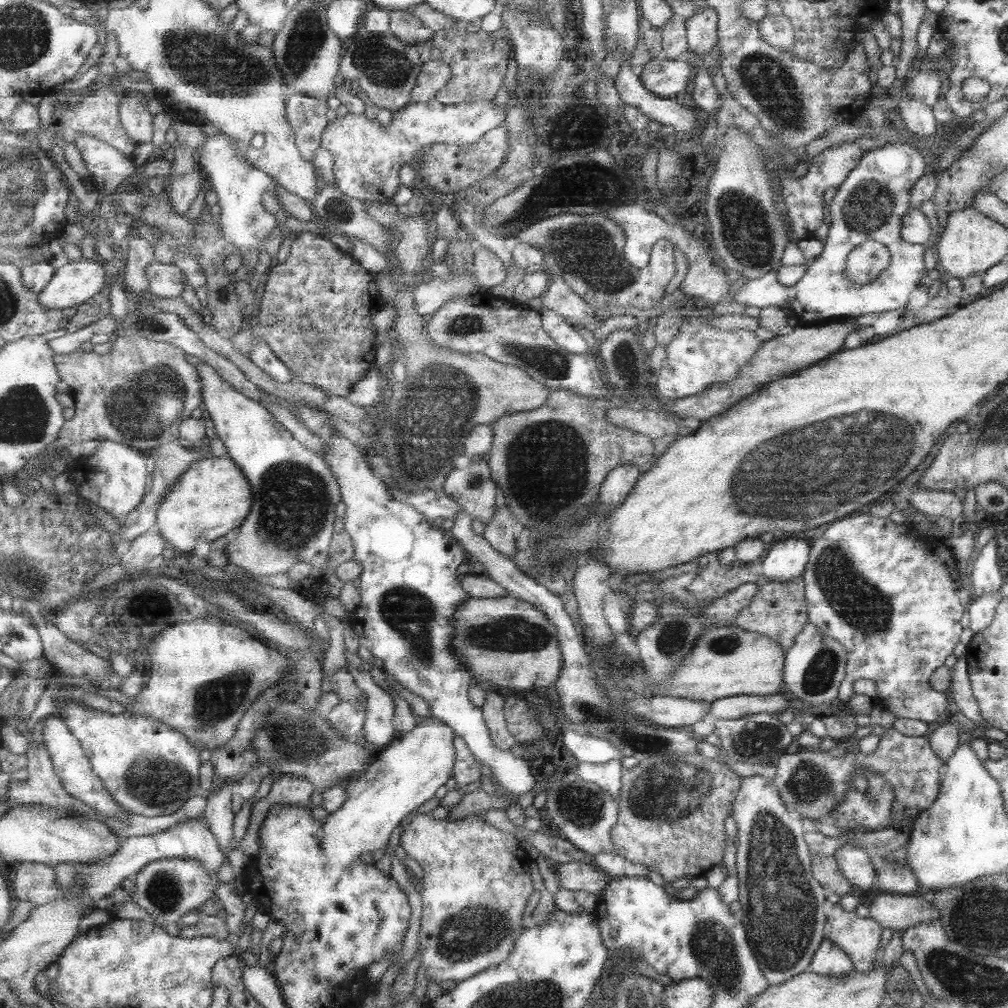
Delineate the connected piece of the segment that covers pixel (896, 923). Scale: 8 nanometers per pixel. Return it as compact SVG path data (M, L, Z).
M885 892L873 898L868 905L868 917L881 928L891 931L928 923L935 920L937 915L928 896L922 893L901 895Z

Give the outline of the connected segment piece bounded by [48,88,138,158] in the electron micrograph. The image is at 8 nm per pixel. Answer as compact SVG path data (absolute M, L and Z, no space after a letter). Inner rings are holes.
M94 88L94 91L94 94L79 99L75 107L74 105L66 104L66 108L61 109L59 114L55 114L55 111L53 111L54 123L49 125L48 130L56 132L57 136L73 144L73 146L76 146L77 137L89 135L110 144L113 148L133 158L133 152L135 152L138 142L135 142L128 135L128 131L124 129L124 126L121 126L121 120L119 120L119 102L123 98L119 98L119 94L115 90L111 90L111 88L101 88L101 90Z

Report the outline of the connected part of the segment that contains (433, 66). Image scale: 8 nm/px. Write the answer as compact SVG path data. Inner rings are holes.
M443 60L427 61L418 73L416 85L407 96L408 104L412 102L429 102L447 89L452 77L452 67Z

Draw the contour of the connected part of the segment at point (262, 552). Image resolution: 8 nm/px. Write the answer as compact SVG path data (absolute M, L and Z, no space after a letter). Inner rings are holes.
M206 363L200 364L198 368L201 378L203 378L204 408L207 410L211 418L209 423L213 424L216 428L216 434L226 448L226 456L232 458L237 463L237 466L240 466L244 475L249 479L254 494L253 507L249 516L245 519L245 522L231 534L229 544L224 550L227 559L229 560L229 564L234 564L247 570L252 576L272 576L273 574L287 573L293 565L296 565L301 561L313 563L316 567L326 569L326 566L328 565L328 556L332 546L332 538L337 533L335 527L337 506L343 502L343 499L341 498L342 492L340 489L340 482L337 482L336 475L333 474L332 467L328 465L327 459L323 454L311 451L304 445L304 443L299 442L295 435L280 423L279 419L276 418L276 415L274 415L268 407L263 406L261 403L257 402L256 399L249 398L248 395L237 390L232 384L225 382L225 379L221 378L221 375L215 370L215 368L212 368Z

